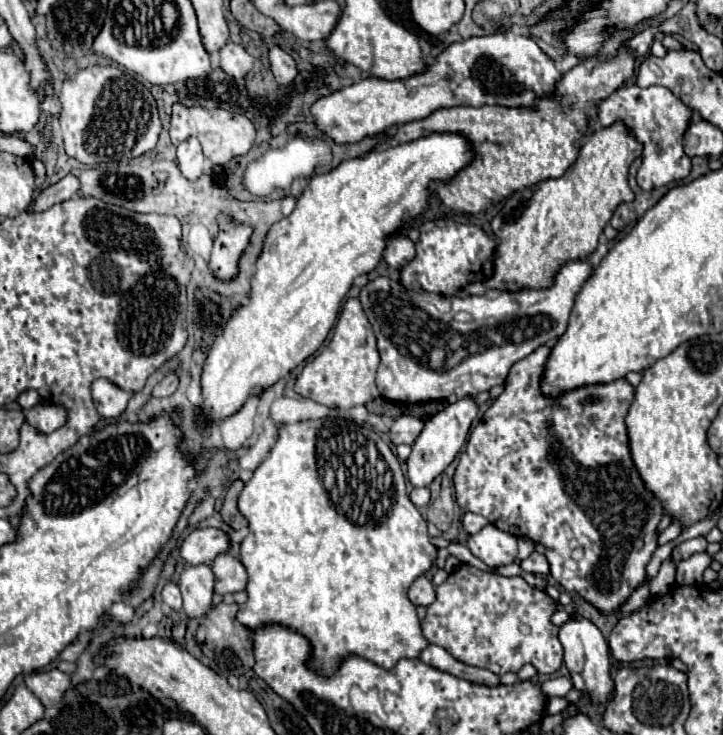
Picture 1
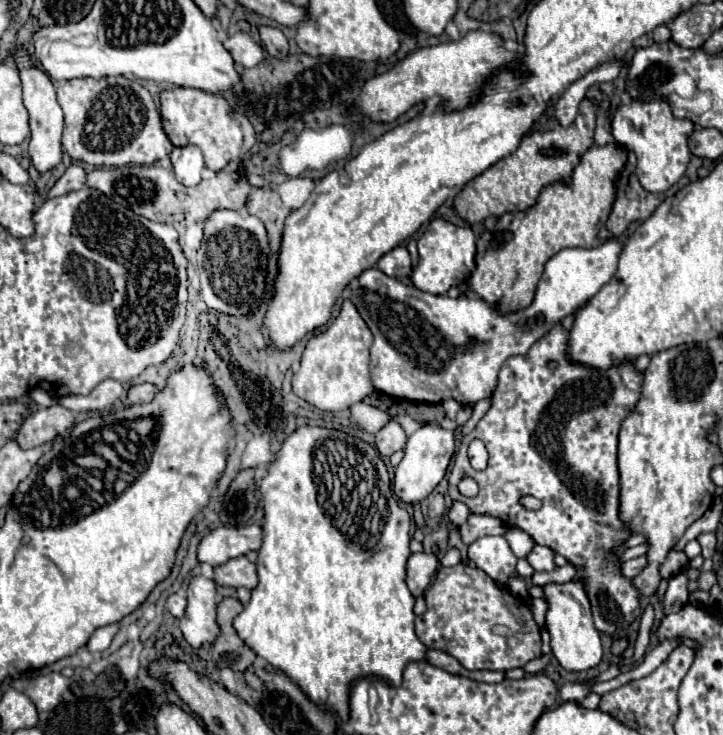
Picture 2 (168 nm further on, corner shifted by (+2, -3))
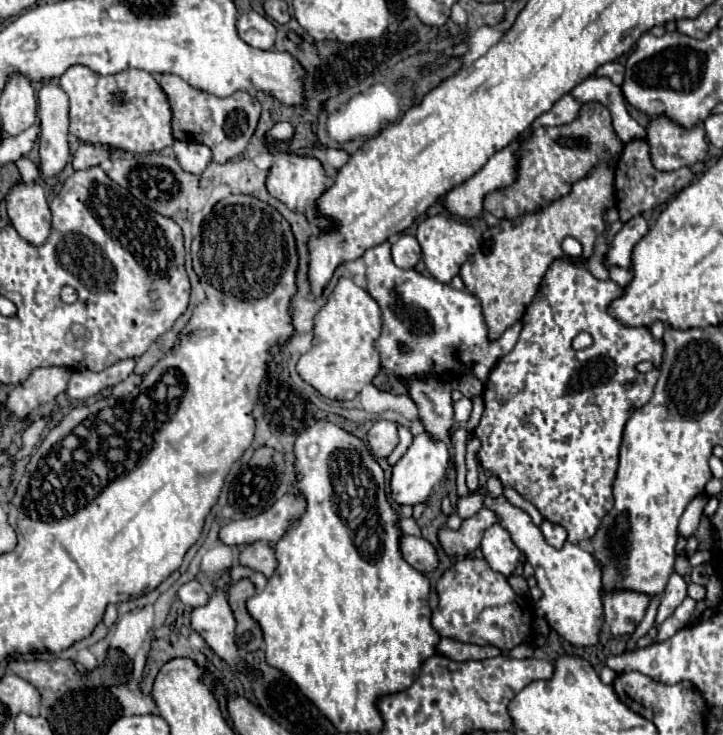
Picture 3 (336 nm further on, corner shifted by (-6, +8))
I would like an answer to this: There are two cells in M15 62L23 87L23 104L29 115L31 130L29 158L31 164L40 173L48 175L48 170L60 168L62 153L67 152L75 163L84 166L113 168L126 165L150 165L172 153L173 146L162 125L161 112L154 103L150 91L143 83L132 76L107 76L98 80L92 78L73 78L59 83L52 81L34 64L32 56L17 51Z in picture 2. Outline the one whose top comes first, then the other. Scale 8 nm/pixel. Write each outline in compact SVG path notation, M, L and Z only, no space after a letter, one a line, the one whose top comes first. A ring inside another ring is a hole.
M23 50L15 53L15 62L23 87L23 104L29 115L31 130L28 160L38 172L48 175L48 170L52 170L56 166L60 168L64 152L61 144L63 110L57 99L56 82L52 81L46 72L38 67L38 64L34 64L32 56Z
M107 76L98 80L73 78L56 83L55 90L63 110L63 133L61 144L75 163L84 166L113 168L126 165L150 165L172 153L173 146L162 125L161 112L154 103L150 91L132 76Z

